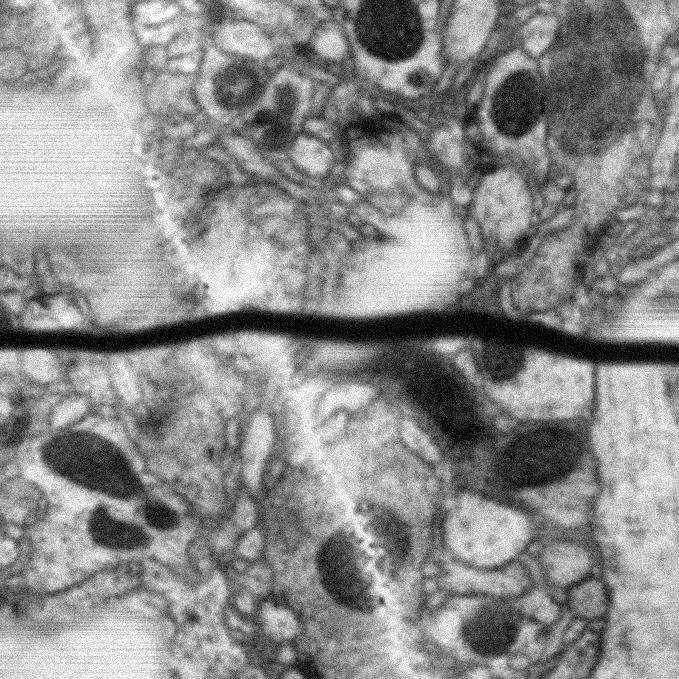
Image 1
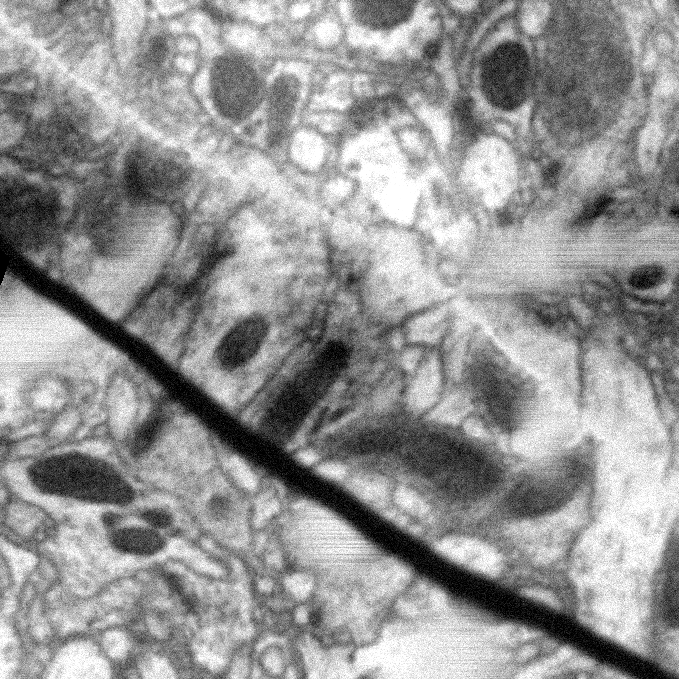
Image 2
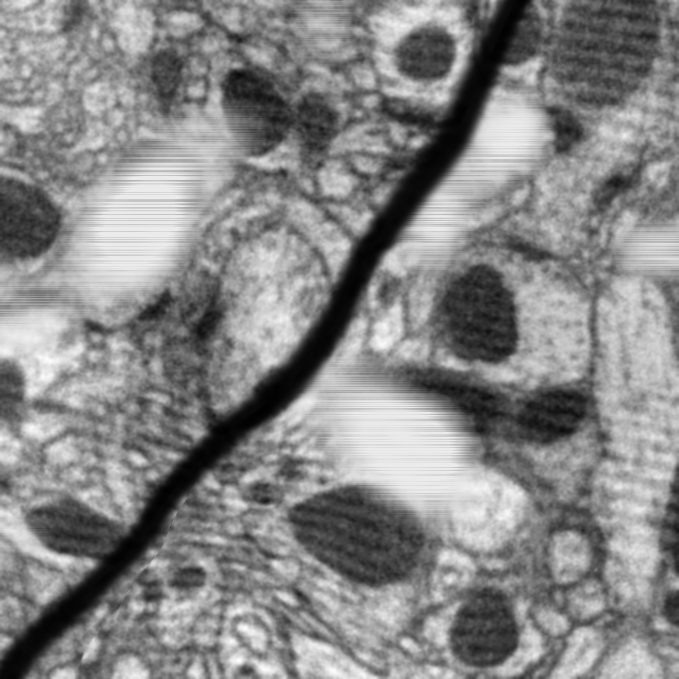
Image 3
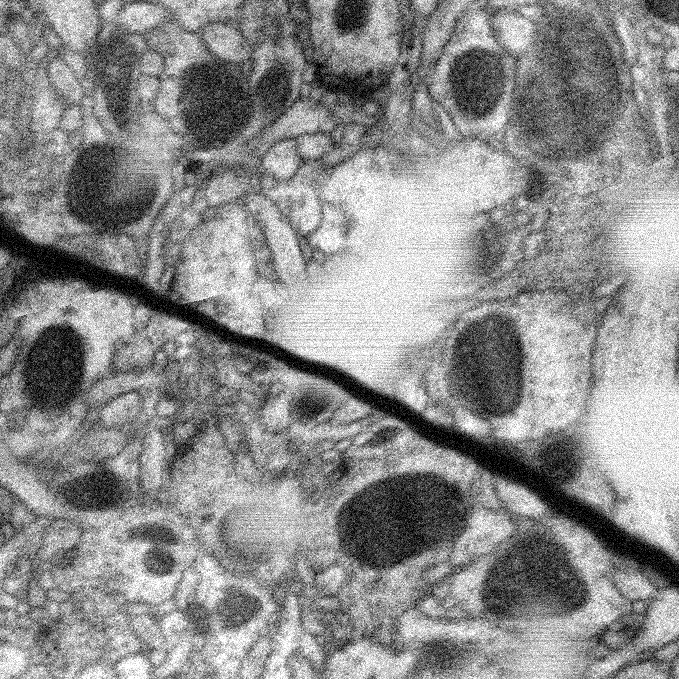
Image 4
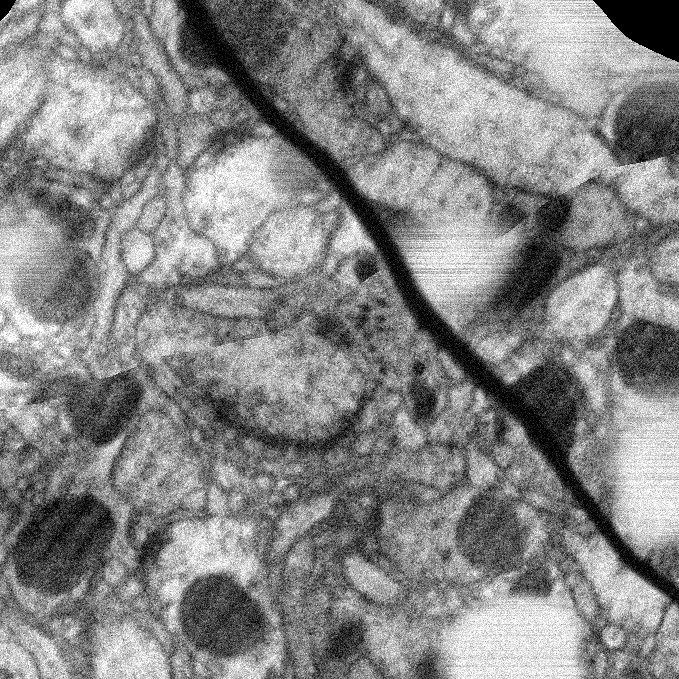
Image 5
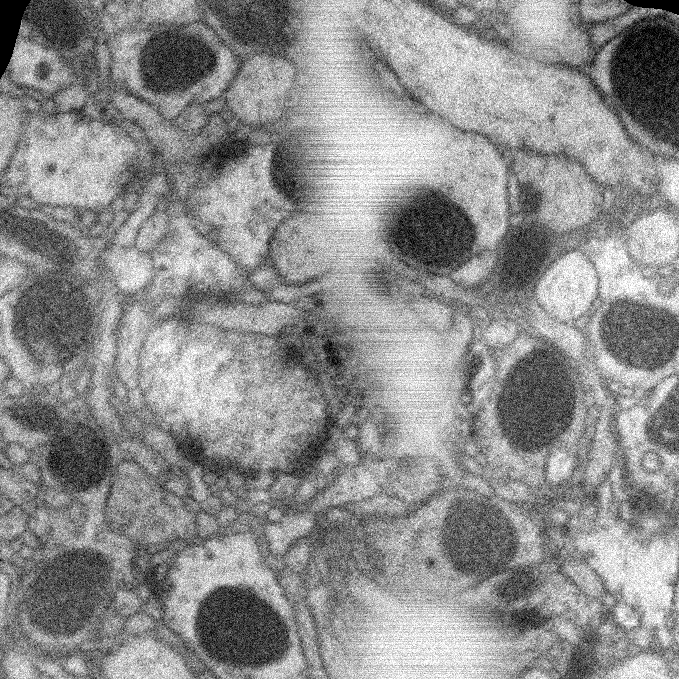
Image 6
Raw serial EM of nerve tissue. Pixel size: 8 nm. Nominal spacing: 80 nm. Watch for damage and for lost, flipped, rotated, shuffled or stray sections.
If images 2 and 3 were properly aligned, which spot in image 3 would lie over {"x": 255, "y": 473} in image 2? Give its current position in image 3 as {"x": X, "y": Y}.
{"x": 219, "y": 481}

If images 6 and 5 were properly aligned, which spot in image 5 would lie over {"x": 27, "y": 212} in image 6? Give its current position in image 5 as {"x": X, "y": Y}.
{"x": 44, "y": 176}

